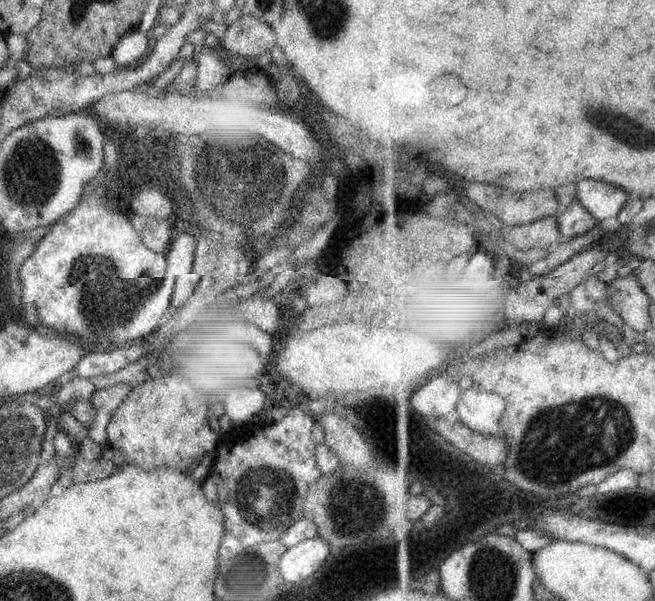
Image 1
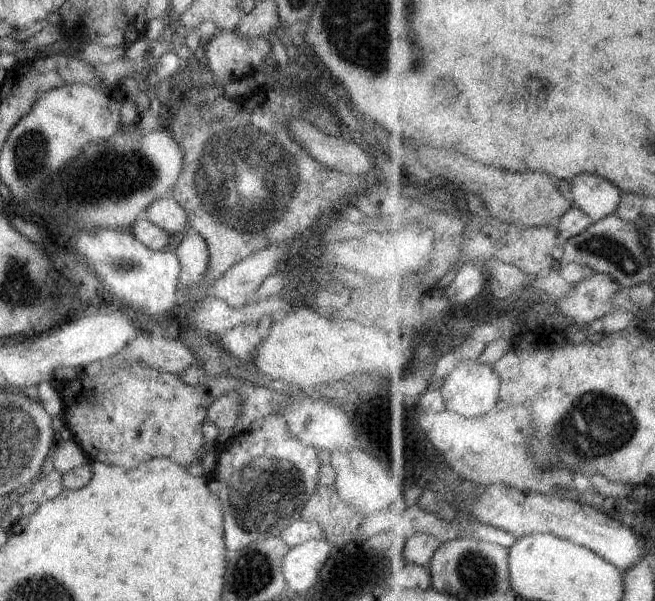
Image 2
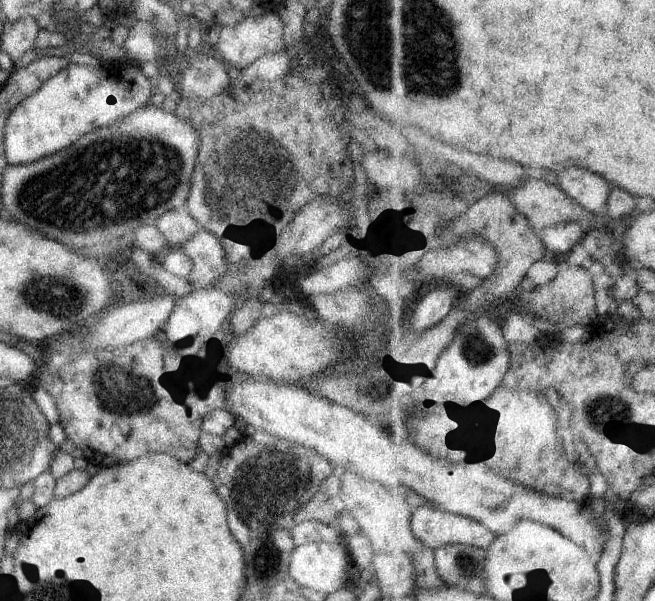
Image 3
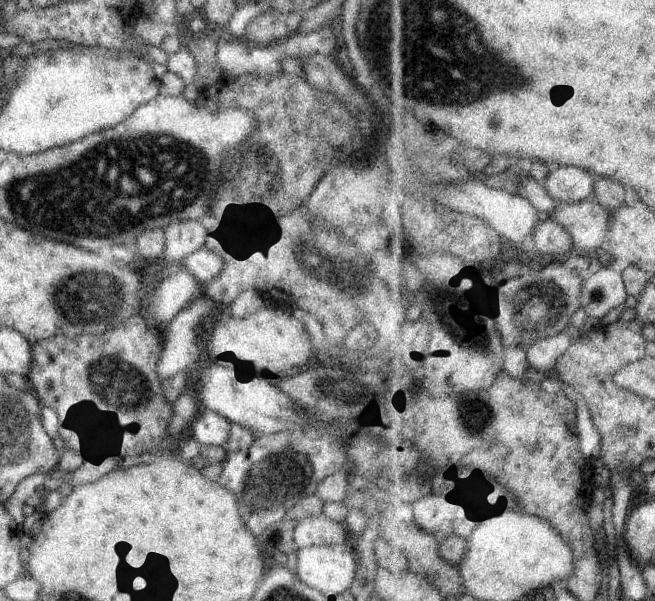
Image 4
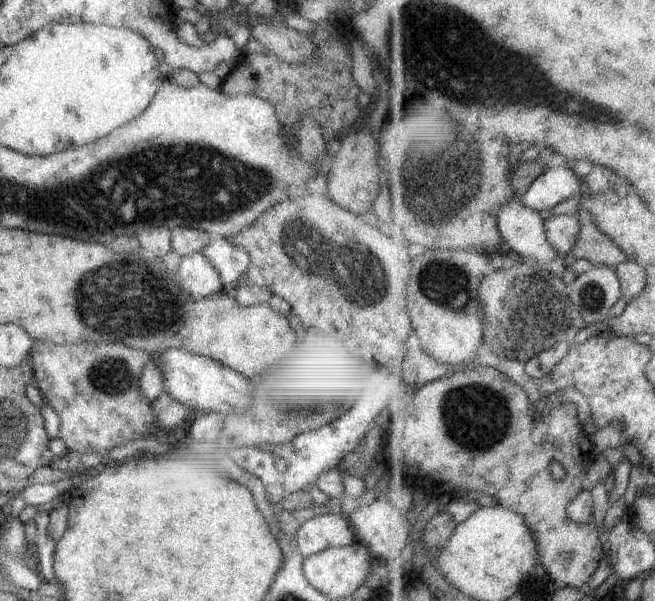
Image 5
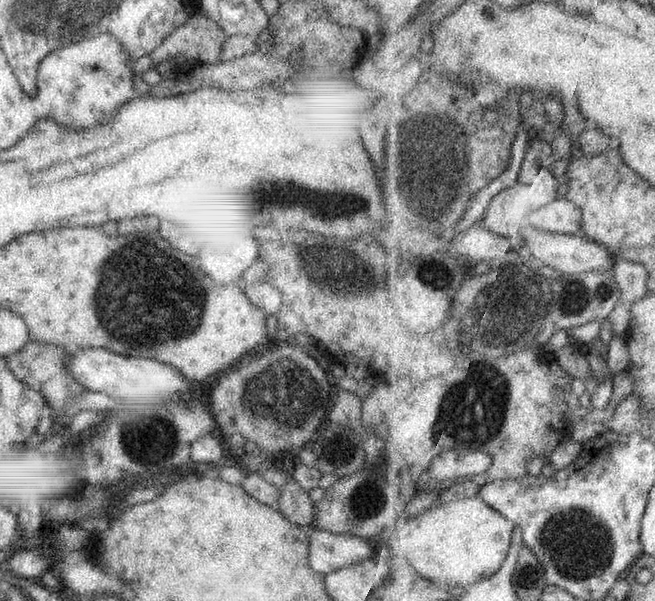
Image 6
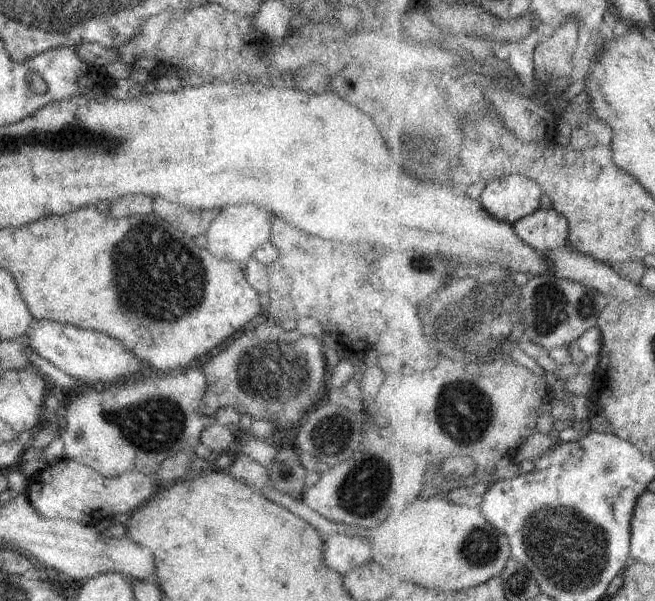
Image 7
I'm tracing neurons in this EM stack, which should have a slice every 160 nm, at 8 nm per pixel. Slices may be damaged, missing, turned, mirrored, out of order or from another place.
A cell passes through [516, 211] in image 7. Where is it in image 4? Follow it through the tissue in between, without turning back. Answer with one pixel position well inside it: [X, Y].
[567, 185]

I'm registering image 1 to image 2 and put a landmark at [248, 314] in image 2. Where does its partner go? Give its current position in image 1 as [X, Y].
[254, 313]

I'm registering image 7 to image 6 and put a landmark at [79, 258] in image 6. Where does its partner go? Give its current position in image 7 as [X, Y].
[82, 249]

